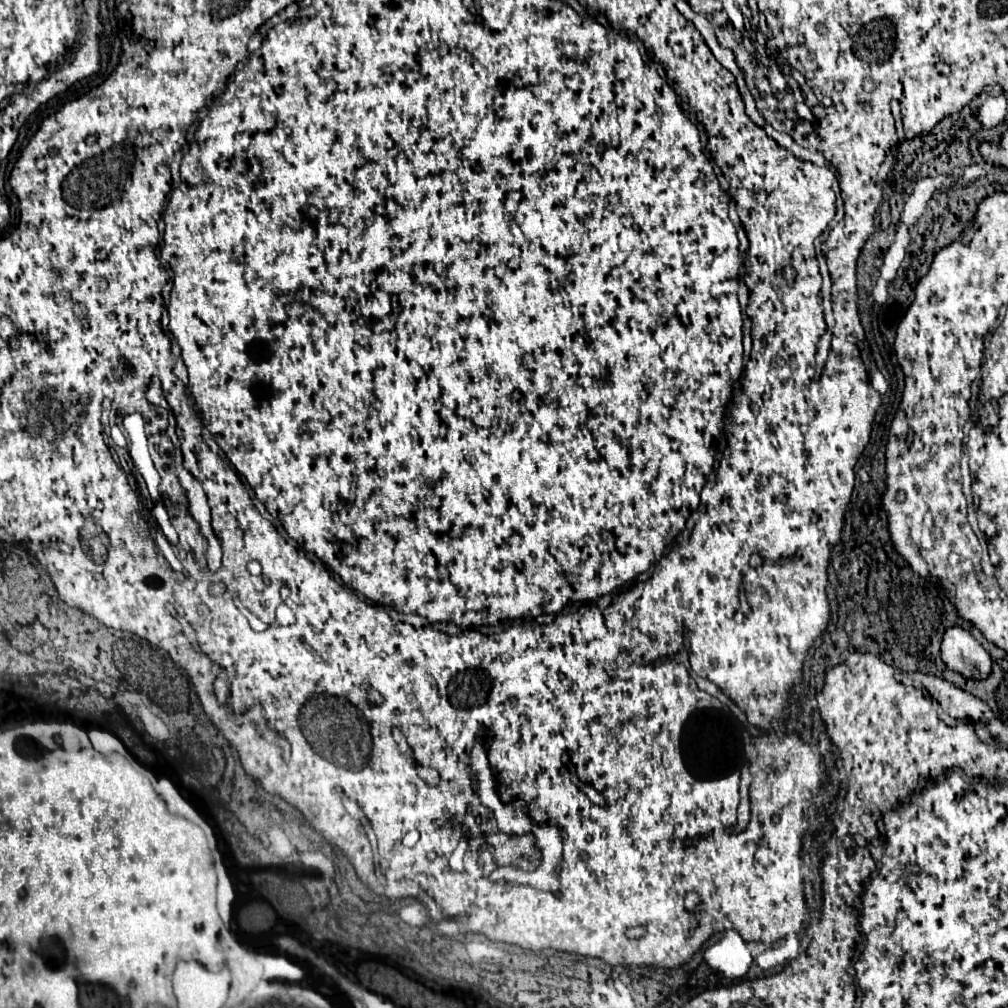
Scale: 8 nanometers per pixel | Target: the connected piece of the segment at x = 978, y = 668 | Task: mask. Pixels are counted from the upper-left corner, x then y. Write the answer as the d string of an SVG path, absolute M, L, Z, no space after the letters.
M952 626L944 632L942 660L950 670L974 680L986 678L992 668L992 660L982 644L960 626Z

